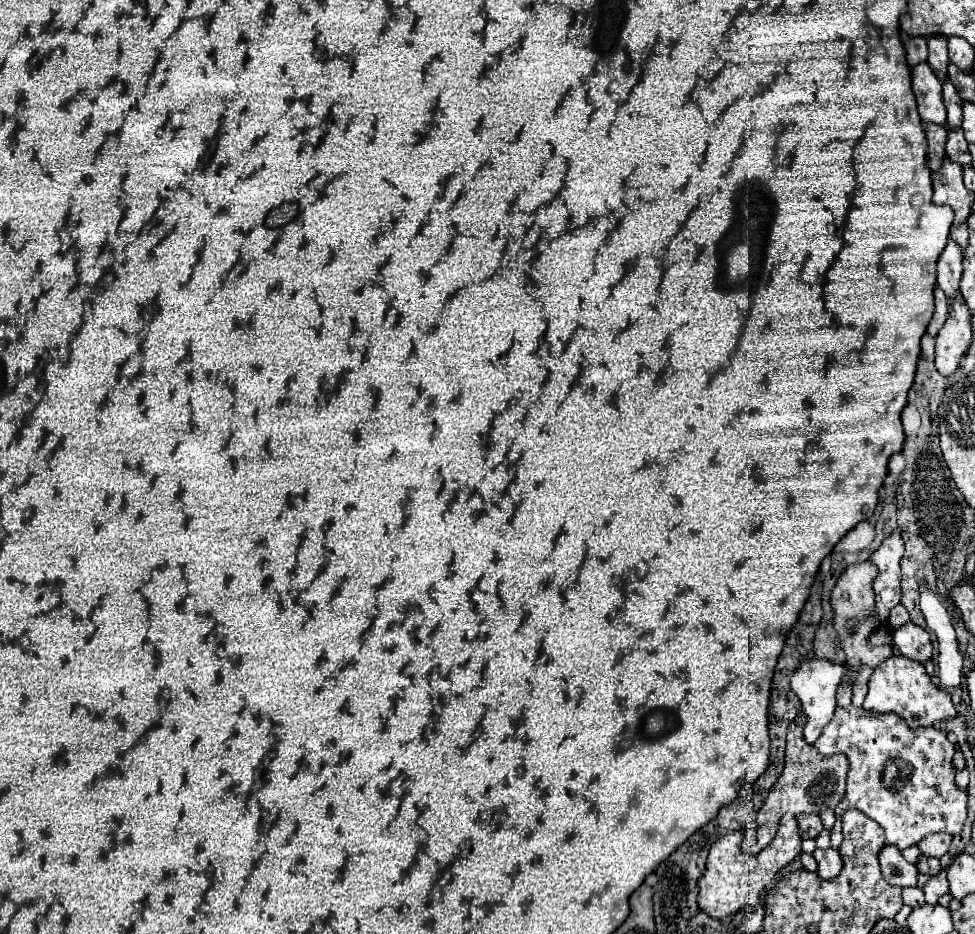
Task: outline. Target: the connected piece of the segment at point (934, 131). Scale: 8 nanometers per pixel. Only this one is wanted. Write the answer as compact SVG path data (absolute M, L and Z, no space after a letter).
M926 124L926 138L928 138L928 166L930 170L938 170L944 158L944 144L946 144L946 130L938 124Z

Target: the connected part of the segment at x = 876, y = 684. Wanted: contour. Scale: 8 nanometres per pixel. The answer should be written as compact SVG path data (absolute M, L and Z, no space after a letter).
M898 654L876 666L872 678L868 680L868 694L862 706L872 712L894 712L904 718L910 728L932 726L938 720L956 716L956 708L950 700L950 694L932 684L924 666L916 664L916 660L908 660L906 656Z

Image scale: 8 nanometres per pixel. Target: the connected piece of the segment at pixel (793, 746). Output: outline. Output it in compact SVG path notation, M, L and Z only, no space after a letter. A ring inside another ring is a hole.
M796 716L788 728L788 744L786 744L786 766L778 782L770 788L762 808L758 810L756 816L756 838L750 846L744 844L744 852L748 854L758 854L764 850L778 828L780 818L790 812L790 814L812 814L812 812L822 812L826 808L836 808L838 802L844 798L846 790L846 776L848 776L848 758L844 754L832 754L832 756L820 756L816 748L804 740L804 716Z

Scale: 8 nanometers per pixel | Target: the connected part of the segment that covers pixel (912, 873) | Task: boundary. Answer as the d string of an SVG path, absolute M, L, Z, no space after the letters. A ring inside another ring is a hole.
M892 846L882 848L880 868L882 868L882 878L888 884L906 888L906 886L916 886L916 882L918 882L916 866L910 864L898 848L892 848Z

